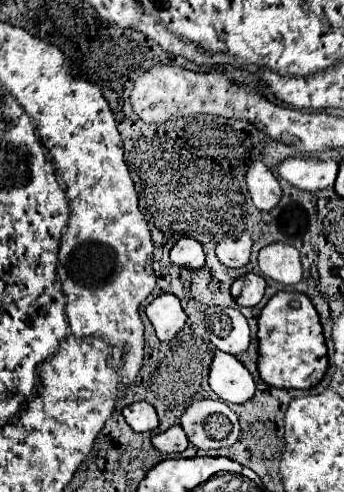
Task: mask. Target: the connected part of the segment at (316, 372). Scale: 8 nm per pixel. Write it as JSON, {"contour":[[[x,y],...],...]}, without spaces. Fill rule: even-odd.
{"contour":[[[281,291],[271,297],[259,317],[259,375],[271,387],[311,389],[327,373],[327,347],[319,315],[303,293]],[[297,301],[299,307],[291,307]]]}

